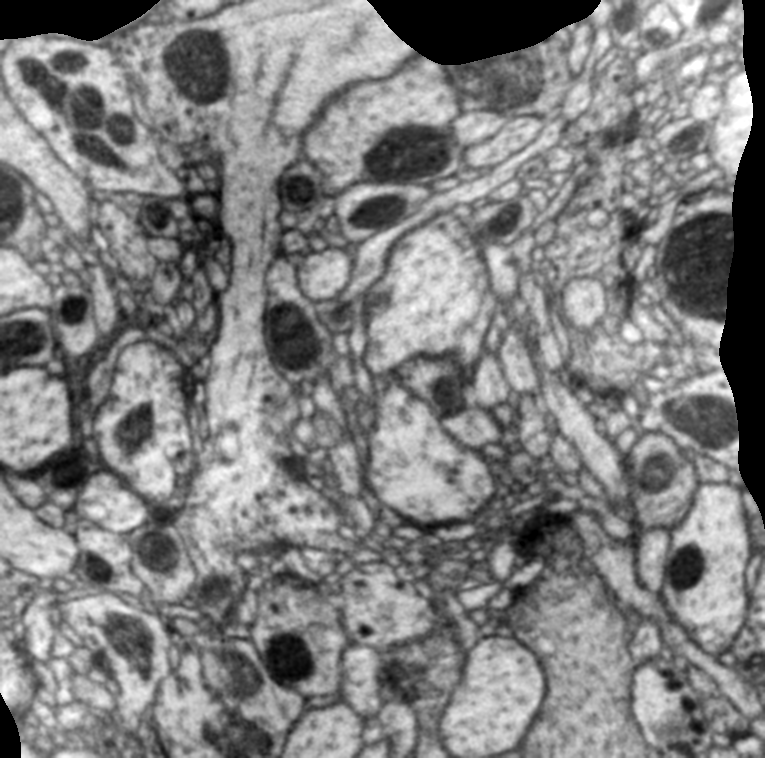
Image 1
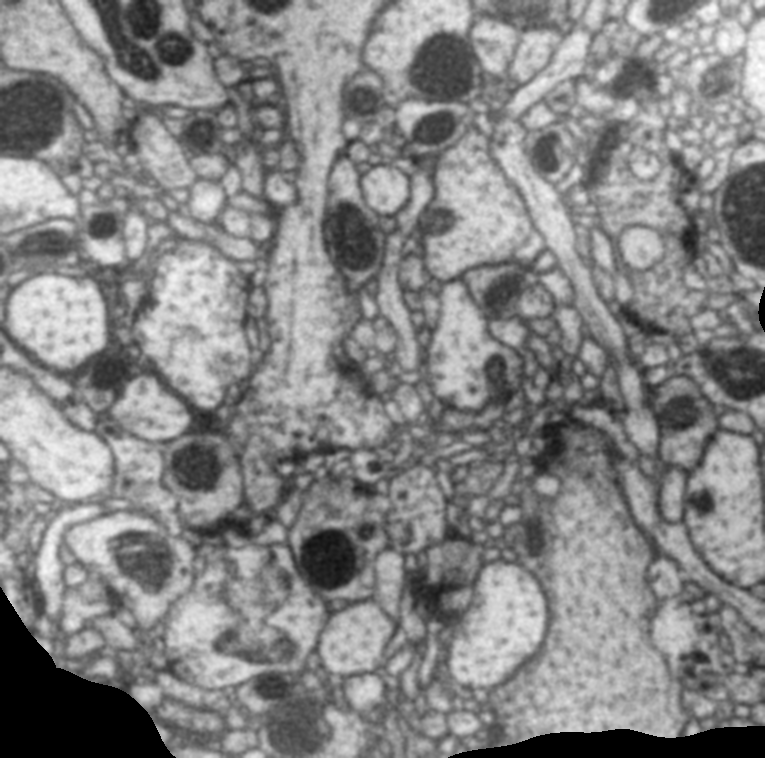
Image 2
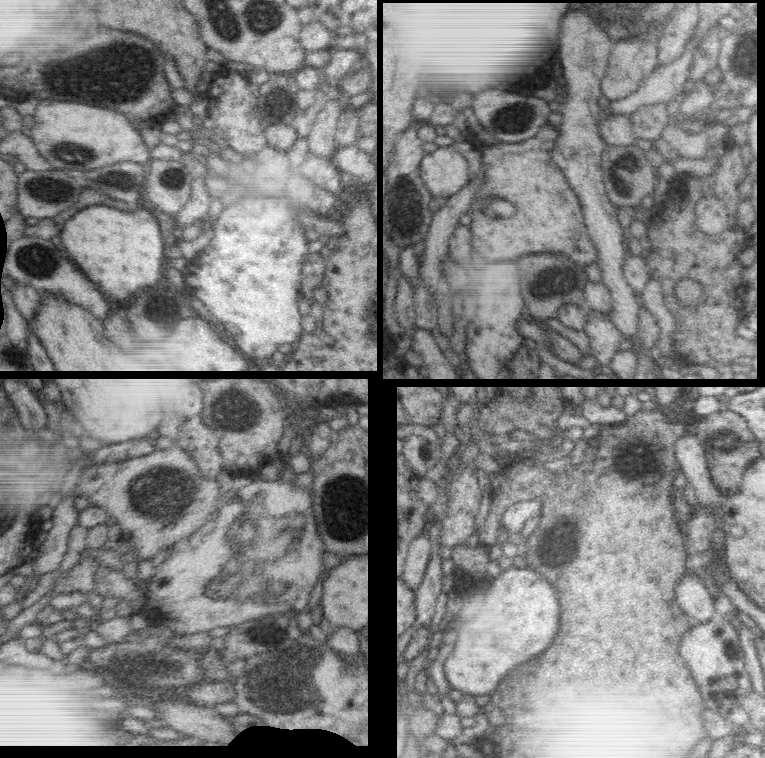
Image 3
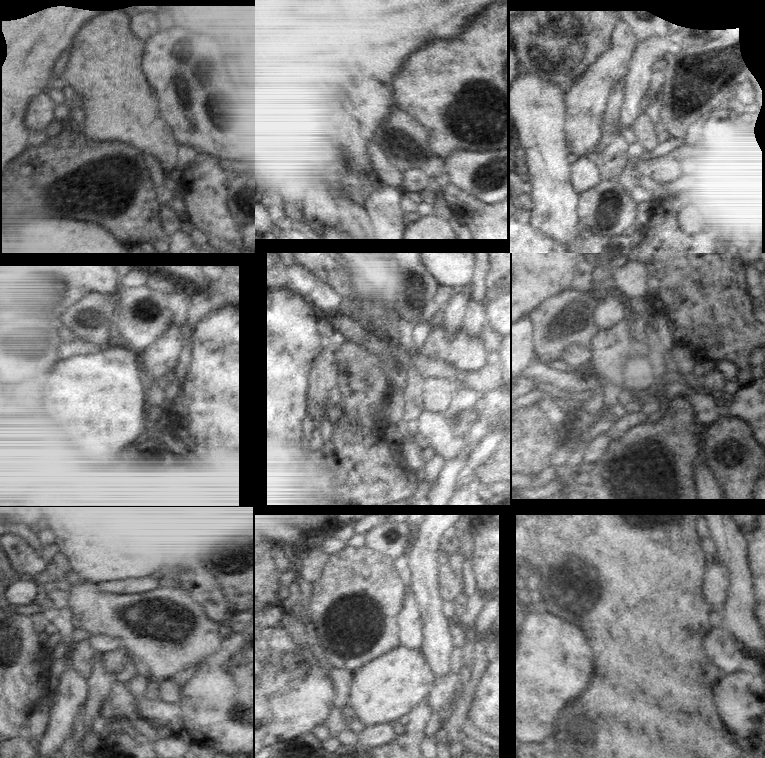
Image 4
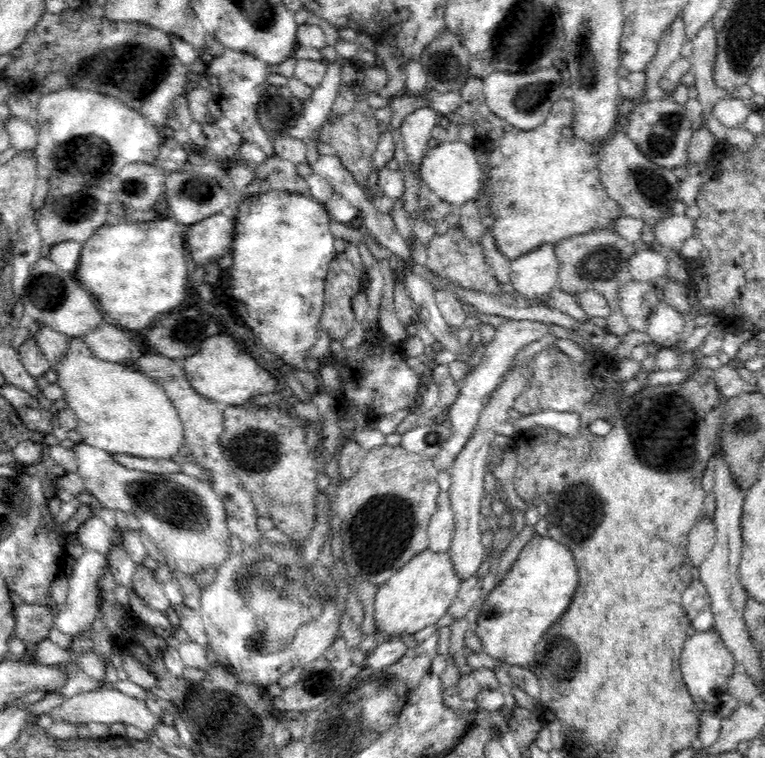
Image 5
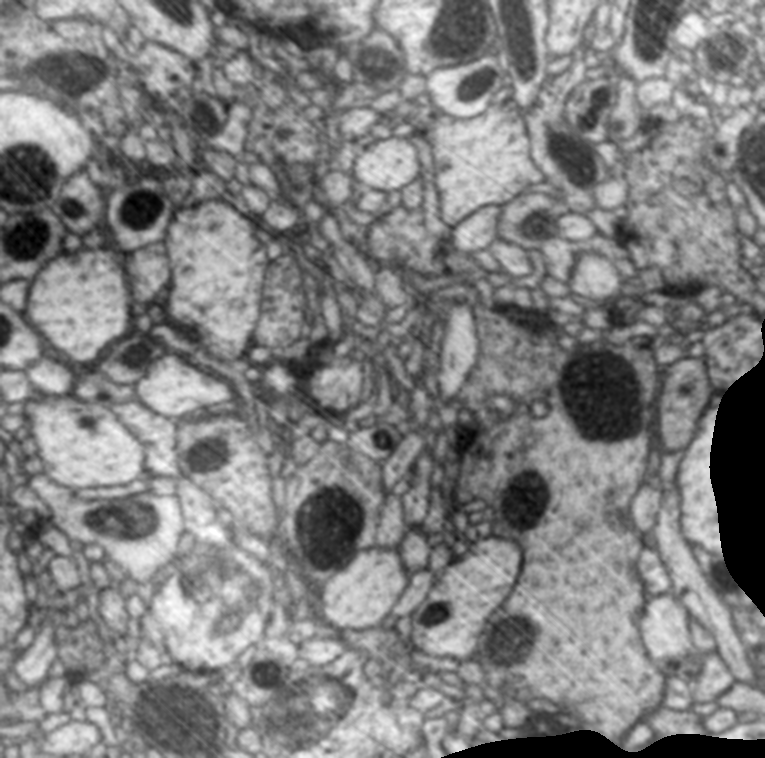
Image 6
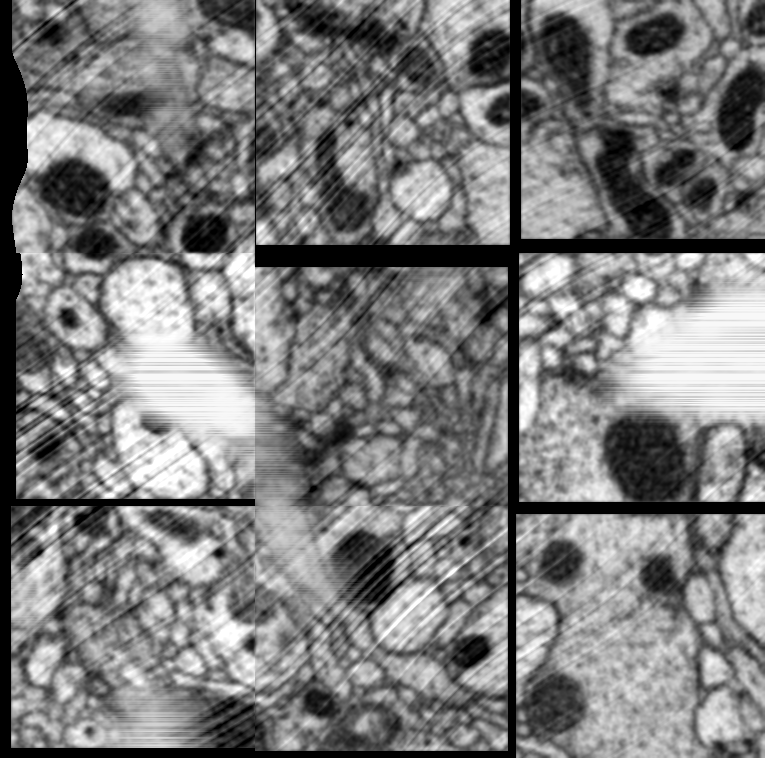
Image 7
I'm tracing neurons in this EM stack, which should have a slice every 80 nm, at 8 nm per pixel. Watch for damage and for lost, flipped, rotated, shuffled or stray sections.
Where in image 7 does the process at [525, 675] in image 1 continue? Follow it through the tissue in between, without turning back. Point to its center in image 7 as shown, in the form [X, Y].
[502, 630]

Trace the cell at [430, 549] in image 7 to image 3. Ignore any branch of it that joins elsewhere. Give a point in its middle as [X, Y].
[419, 555]

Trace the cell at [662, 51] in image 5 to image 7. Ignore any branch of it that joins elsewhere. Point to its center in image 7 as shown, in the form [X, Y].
[643, 213]

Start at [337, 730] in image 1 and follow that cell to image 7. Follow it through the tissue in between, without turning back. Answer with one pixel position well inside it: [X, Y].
[408, 620]

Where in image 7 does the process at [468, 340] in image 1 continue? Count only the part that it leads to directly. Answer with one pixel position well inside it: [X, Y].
[535, 195]

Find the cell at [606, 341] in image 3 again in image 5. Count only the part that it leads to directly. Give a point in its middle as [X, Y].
[637, 298]

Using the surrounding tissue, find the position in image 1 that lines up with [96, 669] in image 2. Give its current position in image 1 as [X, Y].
[94, 735]

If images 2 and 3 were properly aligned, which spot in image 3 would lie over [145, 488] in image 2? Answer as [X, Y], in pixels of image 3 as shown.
[183, 427]

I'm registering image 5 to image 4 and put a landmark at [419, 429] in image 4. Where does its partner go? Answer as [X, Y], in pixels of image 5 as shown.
[437, 344]

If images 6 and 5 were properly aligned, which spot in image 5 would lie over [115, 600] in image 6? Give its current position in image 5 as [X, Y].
[154, 576]

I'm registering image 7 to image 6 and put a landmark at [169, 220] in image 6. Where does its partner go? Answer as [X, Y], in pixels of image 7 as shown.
[226, 252]

